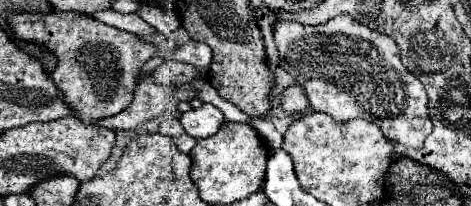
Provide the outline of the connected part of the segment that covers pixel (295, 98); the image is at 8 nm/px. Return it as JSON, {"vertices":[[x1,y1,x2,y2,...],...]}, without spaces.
{"vertices":[[290,87,290,89,286,89,284,91,284,95,282,95,282,109,284,111,292,111,292,113,306,113,308,111,308,107,310,107,310,103,308,103,308,99,306,99,306,93,304,93,304,89,302,87]]}

